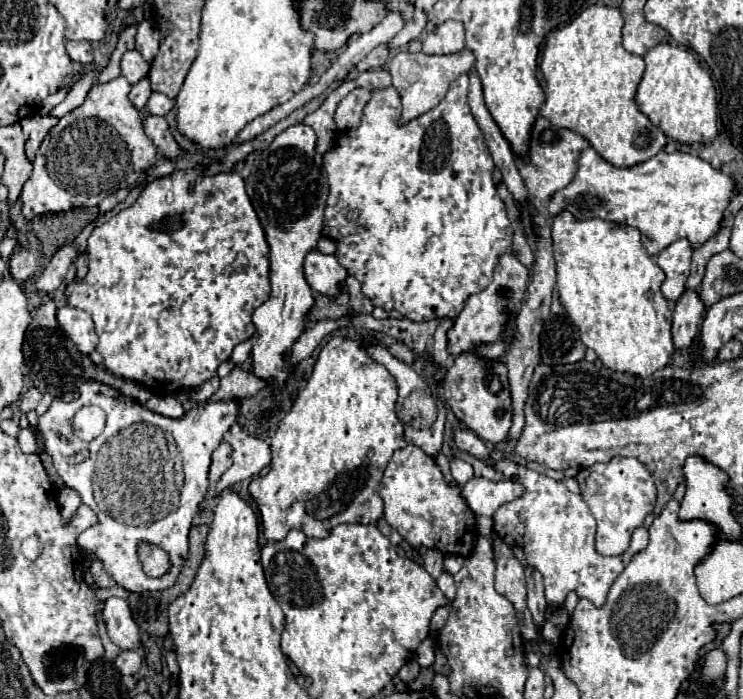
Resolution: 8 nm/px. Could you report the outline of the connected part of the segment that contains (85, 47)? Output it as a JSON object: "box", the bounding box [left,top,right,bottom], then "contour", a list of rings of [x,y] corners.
{"box":[66,41,92,65],"contour":[[[66,41],[66,53],[72,61],[78,61],[82,65],[92,63],[92,45],[88,41]]]}

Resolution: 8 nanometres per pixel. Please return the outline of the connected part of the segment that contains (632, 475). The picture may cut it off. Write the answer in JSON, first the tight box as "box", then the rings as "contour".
{"box":[578,455,656,555],"contour":[[[616,455],[610,463],[594,463],[578,473],[580,495],[590,507],[596,523],[596,549],[602,555],[622,555],[628,549],[632,531],[640,527],[656,501],[656,485],[648,469],[636,457]]]}

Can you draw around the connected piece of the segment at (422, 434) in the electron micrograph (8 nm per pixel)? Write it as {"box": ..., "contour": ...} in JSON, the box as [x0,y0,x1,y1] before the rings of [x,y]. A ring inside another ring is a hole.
{"box":[404,405,446,457],"contour":[[[440,405],[440,415],[438,415],[438,421],[430,427],[430,429],[414,429],[414,427],[406,427],[404,435],[406,435],[406,441],[410,445],[416,445],[420,447],[426,455],[434,457],[438,455],[440,447],[442,447],[442,433],[444,433],[444,419],[446,419],[446,413],[444,413],[444,407]]]}

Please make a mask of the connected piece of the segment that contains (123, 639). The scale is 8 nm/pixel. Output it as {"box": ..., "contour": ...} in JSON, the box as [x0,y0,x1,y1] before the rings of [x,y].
{"box":[104,597,140,649],"contour":[[[110,597],[104,601],[104,623],[108,629],[108,637],[120,647],[120,649],[138,649],[140,643],[140,631],[134,623],[128,601],[118,597]]]}

